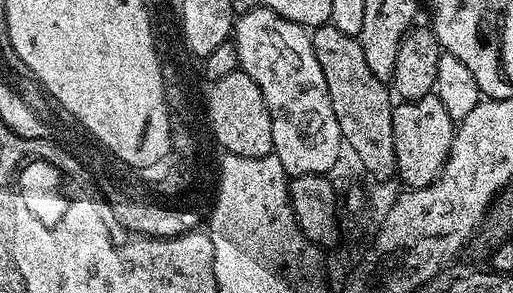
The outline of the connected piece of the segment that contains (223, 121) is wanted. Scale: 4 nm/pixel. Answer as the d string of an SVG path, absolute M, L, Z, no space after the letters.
M232 69L208 87L206 101L211 137L221 151L234 156L257 158L271 154L274 136L270 133L270 112L266 100L262 100L262 88L258 88L258 84L254 84L243 70Z

